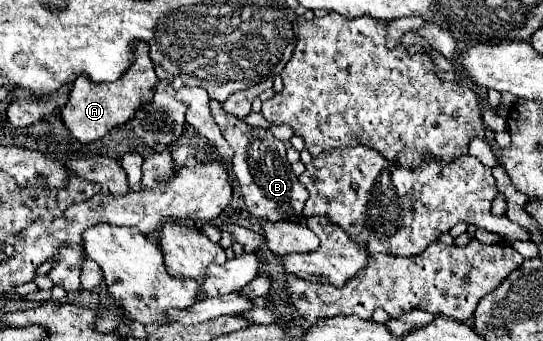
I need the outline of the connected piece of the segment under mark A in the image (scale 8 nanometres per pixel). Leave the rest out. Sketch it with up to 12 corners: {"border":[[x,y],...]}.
{"border":[[147,42],[116,82],[74,80],[62,122],[80,144],[100,140],[152,98]]}

